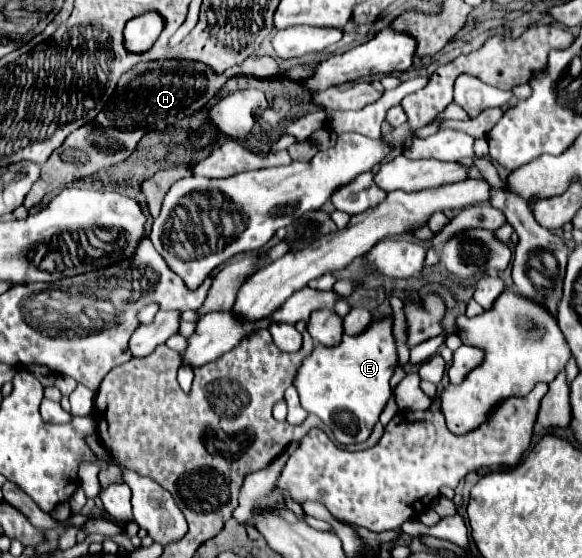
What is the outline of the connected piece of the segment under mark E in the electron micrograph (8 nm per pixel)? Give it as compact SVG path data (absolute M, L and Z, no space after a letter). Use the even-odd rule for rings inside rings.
M391 319L373 321L367 331L357 337L345 335L335 347L315 345L293 379L303 409L317 415L343 445L363 443L393 395L389 379L397 365L397 347L391 327ZM341 411L349 411L351 415L339 415Z

